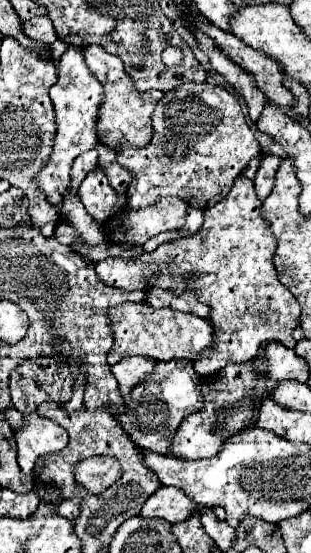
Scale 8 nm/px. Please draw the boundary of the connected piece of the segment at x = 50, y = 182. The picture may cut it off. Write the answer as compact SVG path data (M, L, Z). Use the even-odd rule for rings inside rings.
M69 46L61 56L57 74L59 74L59 82L49 90L49 96L51 96L53 108L55 108L57 134L55 134L51 156L49 156L45 168L35 176L35 184L45 194L47 202L51 202L51 206L55 206L57 212L61 214L63 196L69 192L69 186L71 186L71 164L75 162L75 158L79 154L83 154L99 144L95 122L97 122L99 104L103 104L103 86L89 72L81 48L75 46Z

